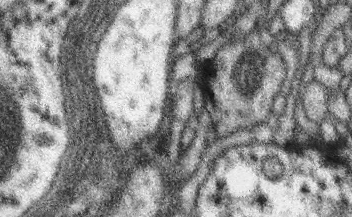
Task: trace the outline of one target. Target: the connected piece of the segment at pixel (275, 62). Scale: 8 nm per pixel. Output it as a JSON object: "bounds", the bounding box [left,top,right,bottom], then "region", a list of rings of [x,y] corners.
{"bounds":[202,30,285,139],"region":[[[251,30],[248,35],[242,36],[236,42],[228,42],[220,46],[214,57],[204,63],[202,93],[204,109],[208,111],[214,139],[234,133],[238,129],[250,129],[255,123],[266,121],[270,115],[274,96],[279,93],[280,86],[285,78],[285,65],[277,52],[272,52],[268,46],[258,38],[258,31]]]}

